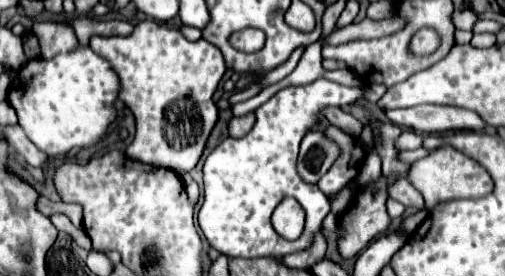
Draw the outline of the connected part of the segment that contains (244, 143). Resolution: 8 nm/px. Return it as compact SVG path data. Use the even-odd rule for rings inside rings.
M324 77L298 87L284 87L256 109L256 123L242 139L224 139L204 161L204 205L198 223L212 249L228 257L284 257L312 247L322 221L330 213L330 201L318 185L308 185L296 171L298 149L304 135L318 123L324 107L346 107L364 97L364 87L346 87ZM284 197L294 197L306 209L302 245L282 239L272 223L272 211Z

